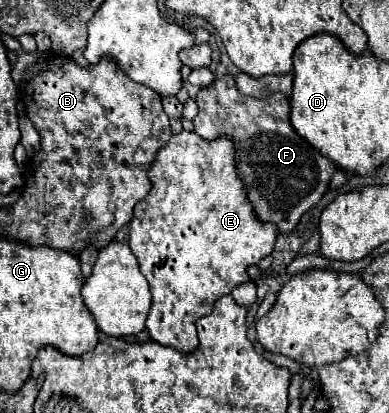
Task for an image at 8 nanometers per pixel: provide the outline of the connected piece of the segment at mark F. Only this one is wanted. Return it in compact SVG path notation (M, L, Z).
M227 74L219 80L215 80L211 86L203 88L197 94L197 104L199 104L199 114L195 116L193 124L195 124L195 132L199 136L203 136L205 140L213 140L219 134L227 134L233 138L237 154L235 154L235 164L237 164L237 174L243 180L247 194L253 202L253 208L257 212L257 216L263 222L275 222L279 232L291 232L297 222L301 220L301 216L315 206L321 196L327 192L331 176L337 172L337 166L321 156L319 150L315 150L307 140L303 140L295 128L291 126L291 106L289 106L289 98L283 96L281 92L273 92L267 98L253 98L253 96L245 96L237 84L235 84L235 76Z

